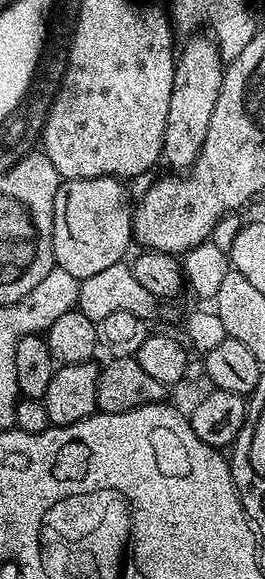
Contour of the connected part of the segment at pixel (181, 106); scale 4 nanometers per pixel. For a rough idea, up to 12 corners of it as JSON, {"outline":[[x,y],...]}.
{"outline":[[211,37],[179,51],[163,161],[191,170],[226,69]]}

